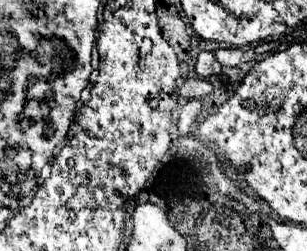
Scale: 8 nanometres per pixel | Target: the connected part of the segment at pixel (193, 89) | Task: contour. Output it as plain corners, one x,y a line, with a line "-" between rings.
186,80
184,86
178,90
182,98
198,98
198,96
204,96
208,92
212,92
212,84
206,82
206,80

